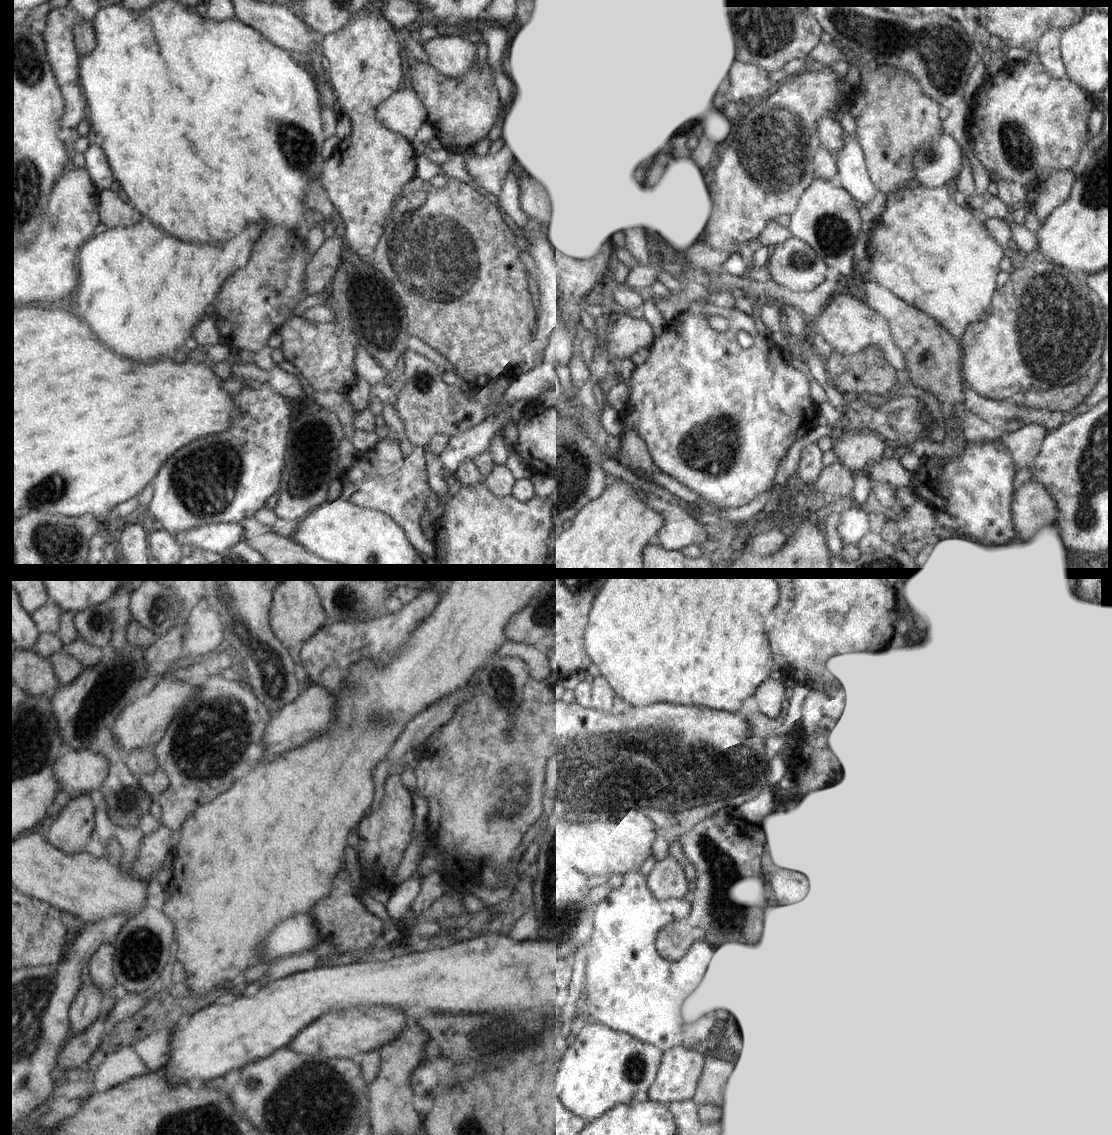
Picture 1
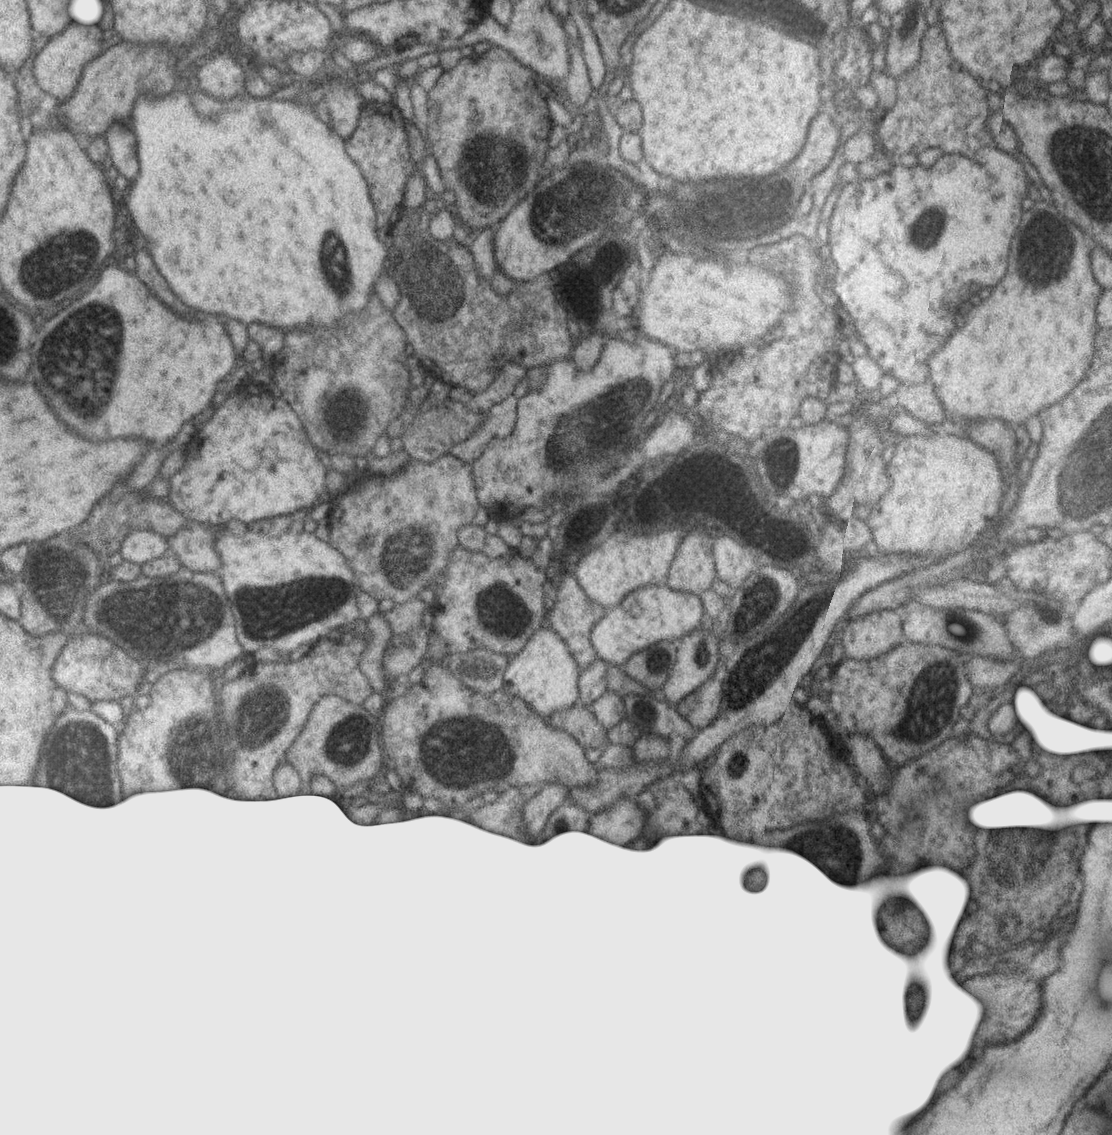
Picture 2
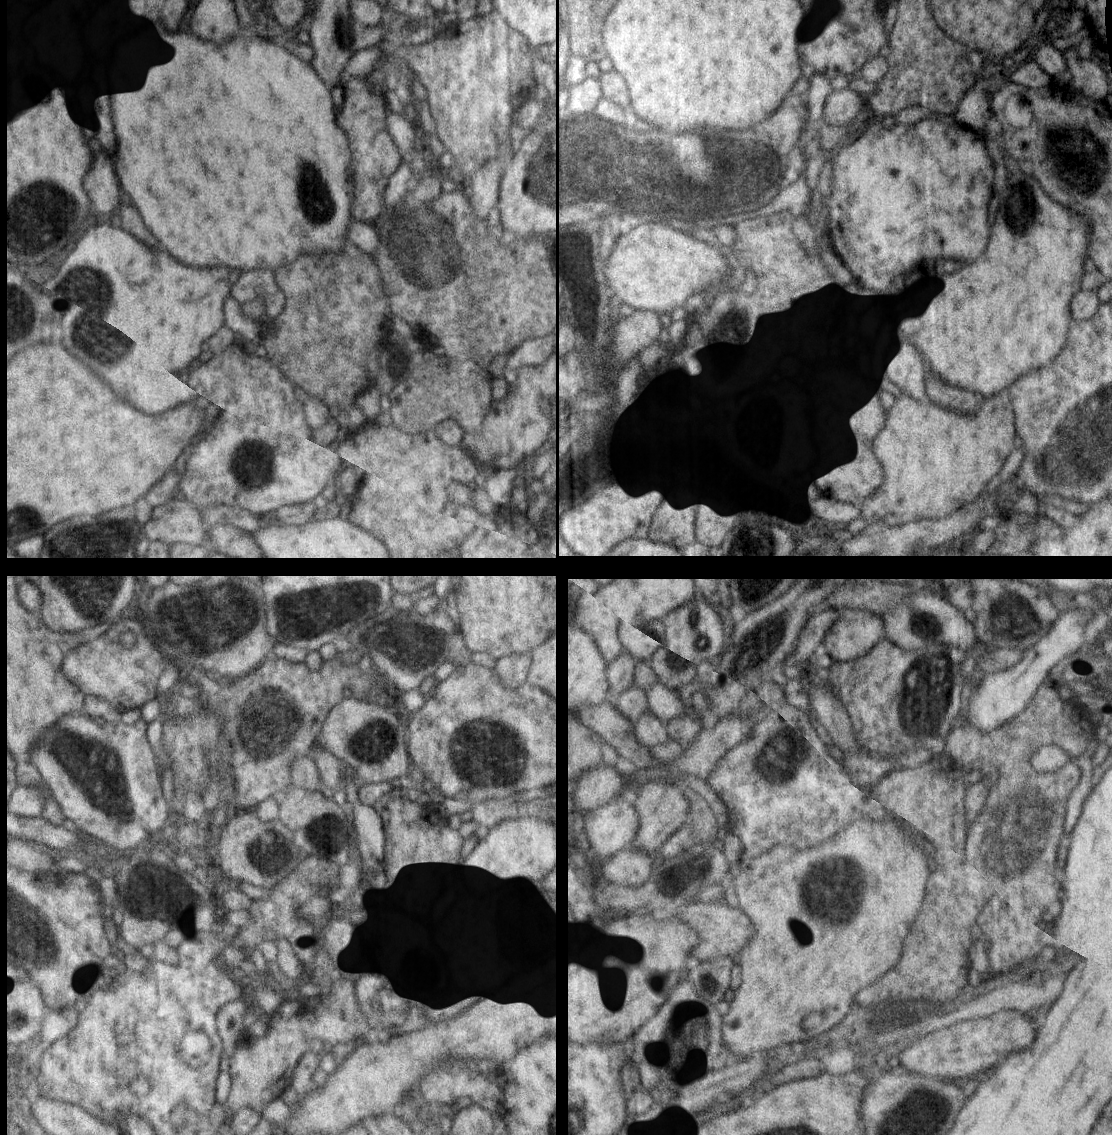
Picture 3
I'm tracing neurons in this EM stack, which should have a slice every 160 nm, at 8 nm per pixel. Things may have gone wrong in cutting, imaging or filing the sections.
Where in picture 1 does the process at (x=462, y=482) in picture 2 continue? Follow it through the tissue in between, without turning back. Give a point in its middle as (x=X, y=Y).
(x=394, y=480)

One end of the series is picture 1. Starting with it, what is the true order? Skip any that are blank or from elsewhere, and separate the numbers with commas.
1, 3, 2

